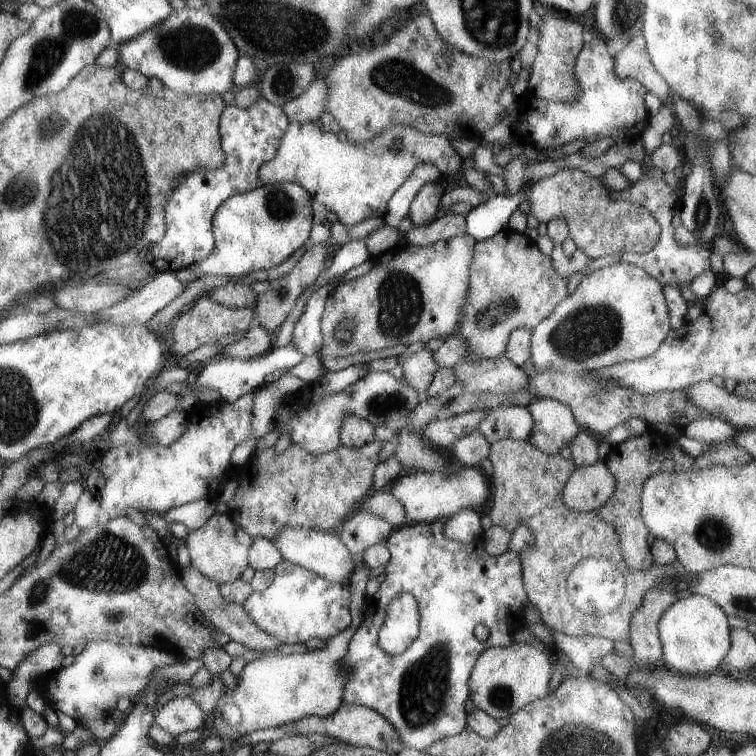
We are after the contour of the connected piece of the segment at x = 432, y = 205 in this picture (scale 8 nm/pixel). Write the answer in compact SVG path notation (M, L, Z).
M434 181L425 184L412 200L409 206L408 217L414 226L430 224L439 209L439 202L444 188L440 182Z

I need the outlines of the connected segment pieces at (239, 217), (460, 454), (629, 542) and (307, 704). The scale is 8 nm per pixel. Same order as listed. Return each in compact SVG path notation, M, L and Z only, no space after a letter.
M296 183L259 185L248 192L227 198L214 213L214 250L186 269L195 274L195 279L208 275L234 278L278 266L296 250L310 243L313 223L311 203L311 196Z
M473 430L469 435L459 438L452 444L454 456L466 467L478 467L489 458L491 444L478 430Z
M648 428L644 434L631 436L628 440L613 447L605 465L614 475L616 484L610 500L601 506L597 515L610 525L614 525L621 544L621 553L625 566L631 571L647 571L653 564L651 555L652 538L641 517L641 492L643 484L658 471L676 472L680 468L692 469L695 457L686 455L679 449L671 437Z
M350 623L346 630L339 632L335 637L329 638L322 648L302 652L302 654L264 656L246 663L237 678L238 685L236 688L234 690L226 688L214 707L214 717L211 718L212 725L210 724L213 736L218 735L225 741L236 741L244 734L262 728L282 726L312 715L325 717L334 714L344 703L343 694L349 681L347 674L341 669L339 663L348 650L350 639L355 630L353 624Z

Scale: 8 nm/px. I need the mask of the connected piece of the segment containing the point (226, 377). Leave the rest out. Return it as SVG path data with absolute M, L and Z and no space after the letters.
M290 342L281 347L271 347L266 354L252 360L242 360L226 356L212 358L208 365L201 367L196 372L194 384L189 384L184 392L177 394L179 408L188 414L200 405L200 400L195 393L197 389L217 390L221 394L222 400L232 402L240 395L263 387L264 378L268 374L272 374L272 372L288 372L301 360L304 360L304 357L304 354L295 347L295 344Z

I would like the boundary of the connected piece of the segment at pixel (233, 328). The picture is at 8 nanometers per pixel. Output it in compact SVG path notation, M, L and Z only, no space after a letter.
M204 293L196 297L190 304L190 308L186 312L182 311L178 320L173 320L169 325L168 338L172 341L170 350L178 358L181 358L203 344L217 343L227 334L247 331L253 318L254 311L251 307L227 307L213 301L208 293Z

